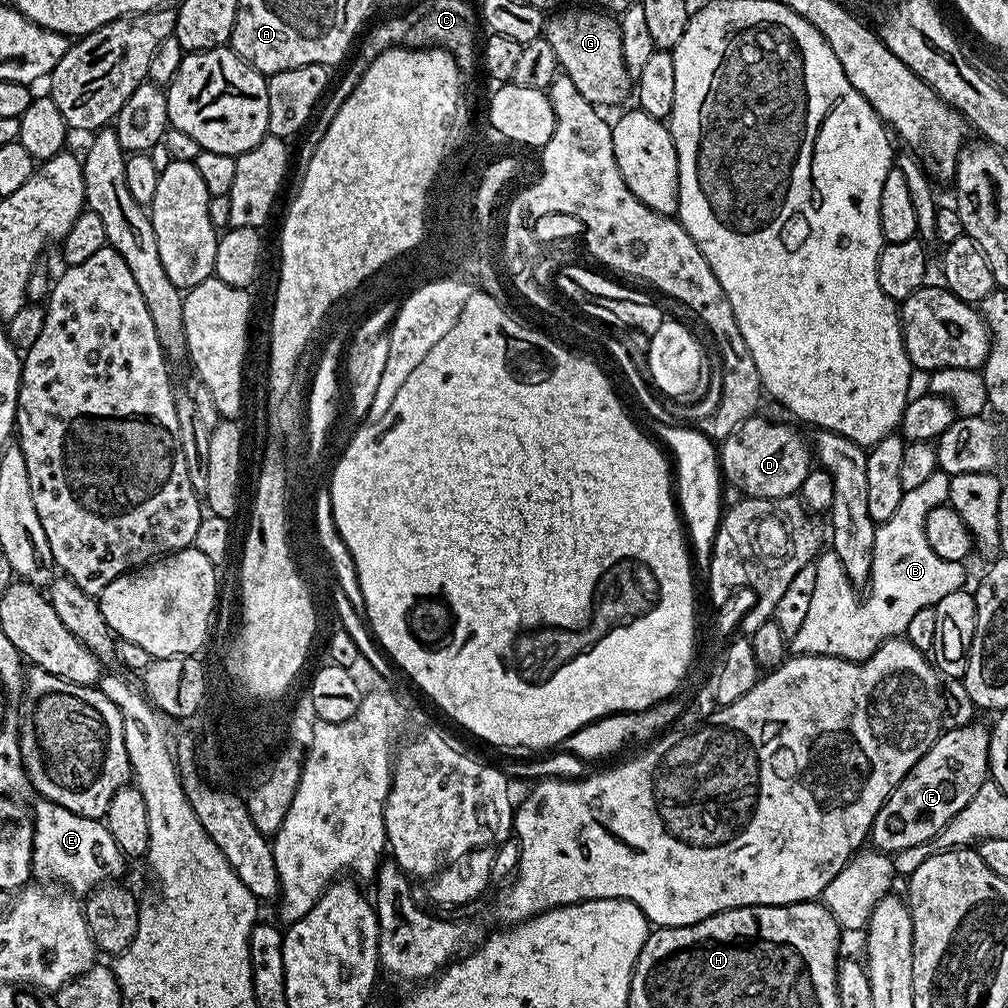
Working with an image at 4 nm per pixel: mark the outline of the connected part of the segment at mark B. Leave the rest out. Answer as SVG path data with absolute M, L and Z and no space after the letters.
M937 470L930 474L930 479L922 482L922 486L910 490L904 494L902 502L898 502L898 510L889 520L883 521L877 527L874 538L874 566L872 567L872 579L870 589L872 593L861 602L857 589L846 578L842 570L842 562L838 554L830 550L824 550L817 555L814 561L816 573L812 576L812 593L808 596L808 609L796 628L796 633L791 633L790 648L798 656L833 656L839 660L859 660L873 656L885 640L894 640L903 637L907 633L914 614L918 610L935 608L938 601L946 598L946 594L954 594L965 587L964 567L961 562L946 562L946 558L938 558L934 550L930 550L930 542L926 542L924 527L926 526L926 514L937 508L940 504L948 504L948 491L950 490L950 477Z

